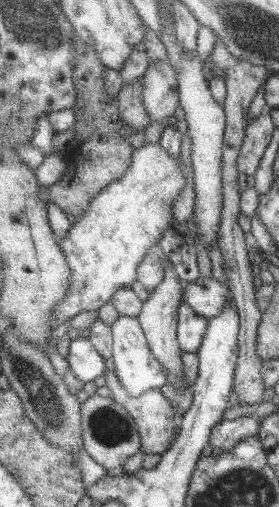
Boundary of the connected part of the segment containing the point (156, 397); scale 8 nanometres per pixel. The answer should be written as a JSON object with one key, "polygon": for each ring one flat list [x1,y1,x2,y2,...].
{"polygon":[[115,370,112,372,104,372,103,378,105,379,108,395,116,404,119,404,135,422,140,436,140,450,143,451,144,454,159,453,161,455,162,452,165,452,170,446,171,440,175,438,179,423,182,420,181,417,175,417,171,402,163,397,159,389,146,391,137,397,129,397,125,388,119,385]]}

